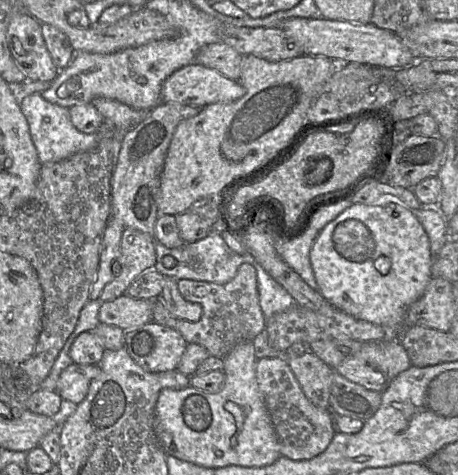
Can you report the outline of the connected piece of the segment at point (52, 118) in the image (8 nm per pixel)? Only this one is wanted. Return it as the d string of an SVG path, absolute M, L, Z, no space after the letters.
M40 93L23 97L19 105L29 124L31 138L42 164L58 162L76 153L94 149L103 137L111 136L114 132L114 127L106 124L94 133L79 131L71 122L69 108L50 103Z

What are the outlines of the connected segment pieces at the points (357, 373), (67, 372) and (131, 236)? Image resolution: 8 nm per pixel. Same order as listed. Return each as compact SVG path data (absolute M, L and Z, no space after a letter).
M399 339L364 342L362 348L334 370L363 387L384 392L400 373L412 366Z
M72 363L61 372L56 391L69 405L78 405L85 399L91 381L99 373L100 368L97 364Z
M125 228L120 243L119 259L112 266L113 278L103 288L99 300L111 301L123 294L142 273L156 263L155 237L134 228Z

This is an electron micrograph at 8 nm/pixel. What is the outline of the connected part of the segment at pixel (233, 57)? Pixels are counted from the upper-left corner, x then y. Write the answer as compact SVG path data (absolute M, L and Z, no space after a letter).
M218 42L201 48L195 57L195 63L214 69L237 81L241 75L242 59L243 56L233 47Z

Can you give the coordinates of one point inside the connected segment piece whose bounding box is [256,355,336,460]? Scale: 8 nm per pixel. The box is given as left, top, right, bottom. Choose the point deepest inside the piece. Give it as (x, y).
(303, 430)

